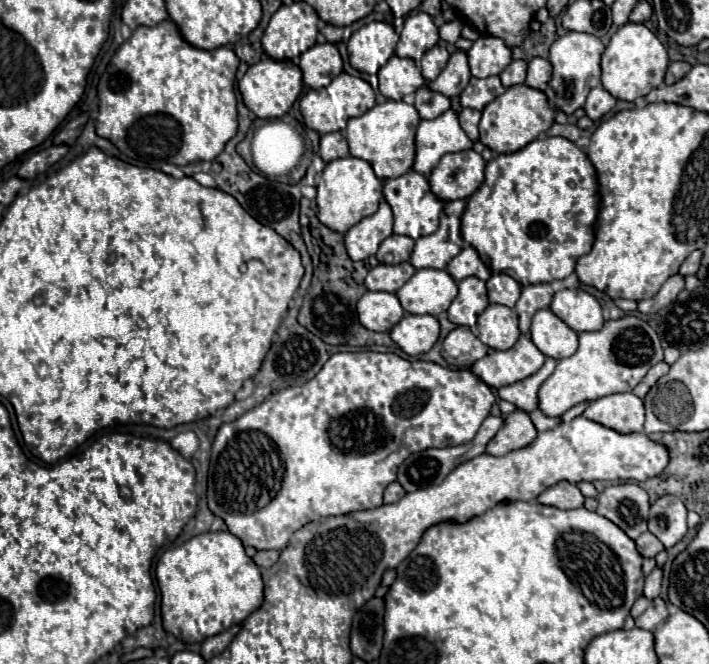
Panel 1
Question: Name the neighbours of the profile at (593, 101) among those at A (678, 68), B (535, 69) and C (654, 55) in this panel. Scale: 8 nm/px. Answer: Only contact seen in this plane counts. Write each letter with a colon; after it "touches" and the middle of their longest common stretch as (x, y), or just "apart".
A: apart
B: apart
C: touches (608, 92)

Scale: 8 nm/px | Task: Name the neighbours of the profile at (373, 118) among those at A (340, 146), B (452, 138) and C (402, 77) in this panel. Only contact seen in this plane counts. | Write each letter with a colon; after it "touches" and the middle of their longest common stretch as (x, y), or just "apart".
A: touches (347, 144)
B: touches (415, 144)
C: touches (395, 100)

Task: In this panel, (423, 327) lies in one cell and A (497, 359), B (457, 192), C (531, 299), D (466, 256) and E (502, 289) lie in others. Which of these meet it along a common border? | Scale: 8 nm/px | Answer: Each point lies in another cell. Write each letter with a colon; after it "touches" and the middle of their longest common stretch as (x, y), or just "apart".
A: apart
B: apart
C: apart
D: apart
E: apart

